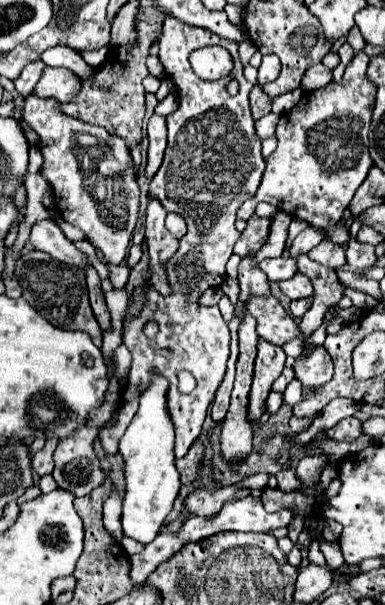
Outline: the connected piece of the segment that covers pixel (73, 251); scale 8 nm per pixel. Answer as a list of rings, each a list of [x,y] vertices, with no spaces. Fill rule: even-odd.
[[[51,219],[33,225],[31,243],[35,249],[49,253],[59,263],[73,265],[79,269],[87,269],[91,265],[89,257],[81,249],[77,249],[71,241],[67,241],[67,237],[63,237],[63,231],[57,229],[55,221]]]

